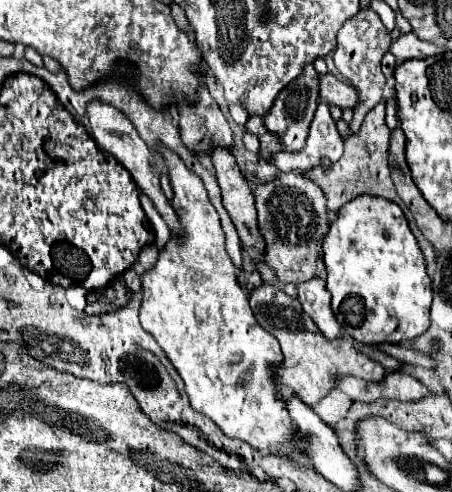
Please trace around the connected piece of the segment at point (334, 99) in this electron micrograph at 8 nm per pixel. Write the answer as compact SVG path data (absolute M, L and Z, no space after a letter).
M323 74L319 76L321 80L321 100L327 102L327 104L337 104L339 108L355 108L359 104L359 96L357 96L357 90L335 78L333 74Z

